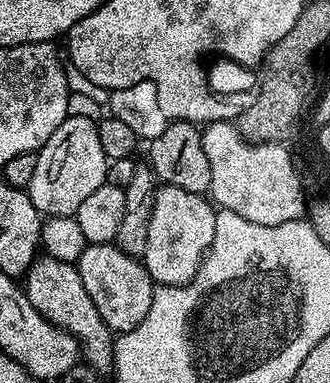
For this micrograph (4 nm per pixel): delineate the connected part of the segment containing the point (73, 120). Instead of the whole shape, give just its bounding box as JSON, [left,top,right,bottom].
[25,113,109,216]

